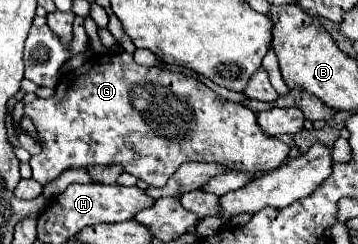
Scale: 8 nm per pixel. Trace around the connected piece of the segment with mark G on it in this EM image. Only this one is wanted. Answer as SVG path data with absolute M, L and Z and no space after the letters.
M127 51L87 59L83 67L75 69L63 79L63 85L55 89L51 99L35 99L33 103L25 105L25 117L33 121L39 137L45 141L41 153L33 155L29 161L33 179L41 185L51 183L69 167L119 163L139 181L153 187L163 187L171 179L173 171L187 161L213 161L235 171L265 173L277 169L289 153L289 147L283 141L263 135L263 131L257 127L257 115L249 107L221 99L195 77L137 65Z

